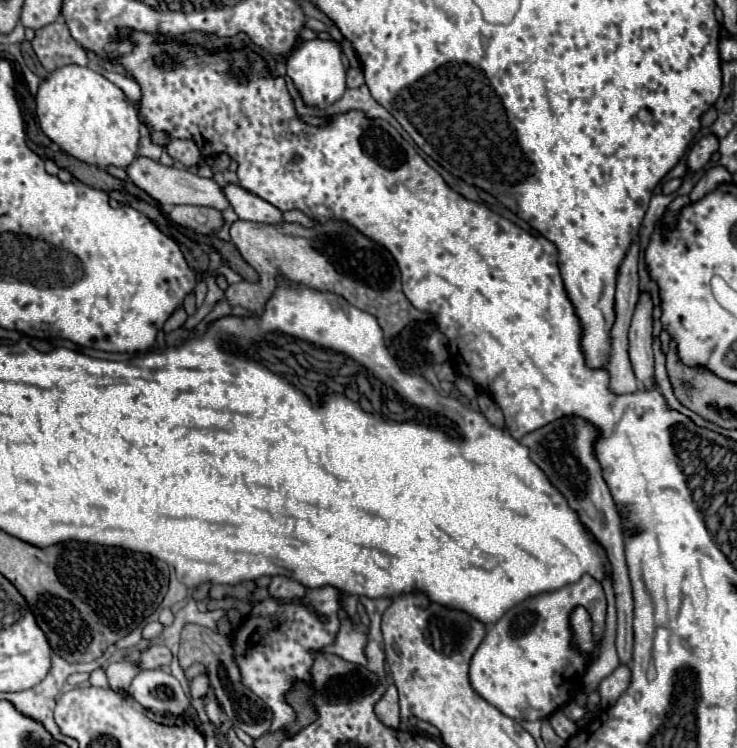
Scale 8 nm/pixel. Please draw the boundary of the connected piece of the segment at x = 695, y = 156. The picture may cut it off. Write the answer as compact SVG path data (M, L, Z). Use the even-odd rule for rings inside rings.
M707 135L701 141L697 141L687 155L687 173L699 171L709 161L709 157L717 151L717 147L719 147L719 141L715 135Z

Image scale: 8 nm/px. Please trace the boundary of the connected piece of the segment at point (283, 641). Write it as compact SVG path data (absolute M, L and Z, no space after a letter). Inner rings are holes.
M333 587L307 589L305 601L315 607L313 613L305 605L281 605L275 599L267 597L265 601L253 605L251 615L233 633L233 647L237 651L237 665L241 669L243 683L255 695L259 695L273 711L271 731L279 731L295 721L295 713L287 705L285 693L291 689L293 681L311 679L309 669L313 663L313 653L333 643L339 629L339 597L339 591ZM321 617L327 617L327 621L321 621Z

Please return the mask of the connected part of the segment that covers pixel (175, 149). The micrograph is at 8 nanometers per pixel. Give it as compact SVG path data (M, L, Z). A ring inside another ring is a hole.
M171 139L167 143L167 151L173 159L181 161L185 167L191 167L191 165L199 165L199 157L201 157L201 151L199 151L197 145L191 140L187 139Z

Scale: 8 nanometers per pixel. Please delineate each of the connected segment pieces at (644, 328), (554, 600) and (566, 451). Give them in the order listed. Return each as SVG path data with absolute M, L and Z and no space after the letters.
M641 293L641 299L635 307L631 329L629 329L629 355L631 363L635 369L637 379L641 381L643 387L651 389L655 385L653 379L653 351L651 351L651 341L653 341L653 301L649 293Z
M583 575L577 583L559 591L525 599L487 629L487 635L475 651L469 667L473 689L487 703L515 721L547 719L553 711L563 707L573 691L583 687L585 671L599 655L599 651L595 651L587 657L571 645L569 615L577 605L587 607L591 613L595 625L593 633L599 639L605 627L605 593L599 581L591 575Z
M563 417L557 419L533 433L527 433L521 443L531 449L531 459L547 473L551 483L567 497L569 505L579 513L581 521L589 527L589 531L603 543L607 549L609 561L613 565L613 589L617 599L617 653L619 661L627 665L633 655L633 591L625 565L623 551L623 529L619 519L619 509L609 493L607 483L601 477L601 465L593 453L593 441L597 437L597 429L581 417Z

